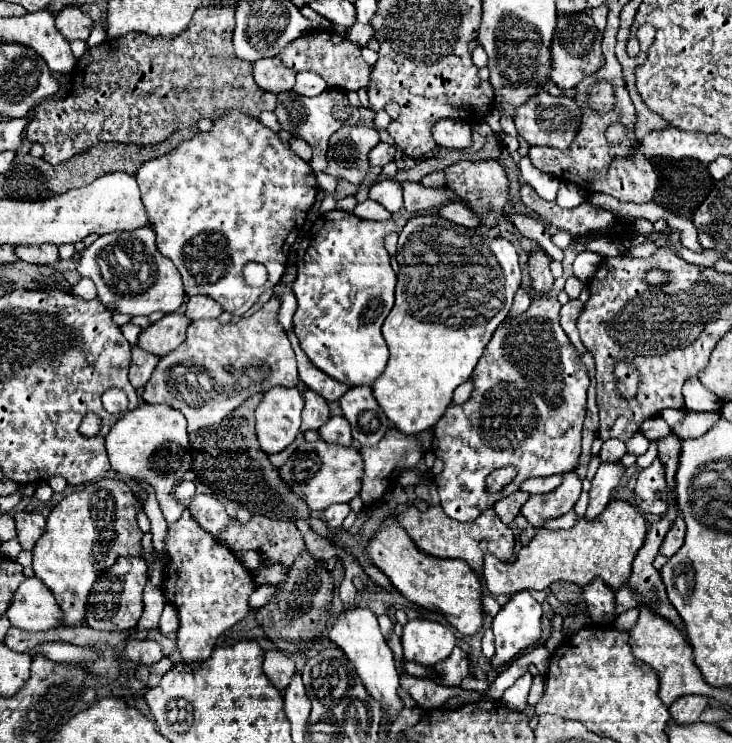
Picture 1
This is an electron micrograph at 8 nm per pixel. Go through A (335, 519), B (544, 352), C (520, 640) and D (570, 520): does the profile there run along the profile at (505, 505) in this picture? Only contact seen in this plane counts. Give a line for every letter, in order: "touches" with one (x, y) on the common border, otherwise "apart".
A: apart
B: touches (505, 497)
C: apart
D: apart

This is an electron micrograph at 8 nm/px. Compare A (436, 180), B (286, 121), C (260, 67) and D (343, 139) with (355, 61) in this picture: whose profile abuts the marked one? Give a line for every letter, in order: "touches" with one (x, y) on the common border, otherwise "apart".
A: apart
B: touches (337, 87)
C: touches (285, 65)
D: apart

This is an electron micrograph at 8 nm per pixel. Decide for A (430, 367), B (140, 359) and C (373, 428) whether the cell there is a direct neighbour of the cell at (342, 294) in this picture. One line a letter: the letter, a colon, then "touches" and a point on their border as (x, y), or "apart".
A: touches (383, 335)
B: apart
C: touches (360, 384)

